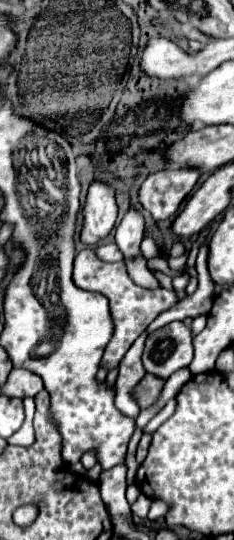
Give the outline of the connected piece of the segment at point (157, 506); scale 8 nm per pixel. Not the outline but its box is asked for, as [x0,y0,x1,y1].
[147,500,168,522]

